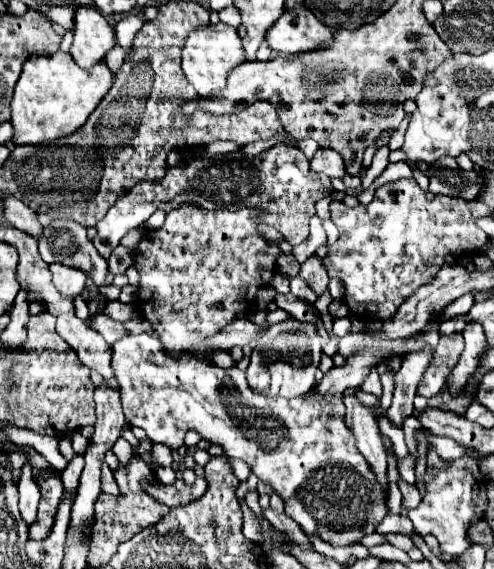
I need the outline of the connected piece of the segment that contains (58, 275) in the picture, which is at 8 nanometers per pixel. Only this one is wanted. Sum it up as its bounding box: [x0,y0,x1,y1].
[49,264,87,298]

